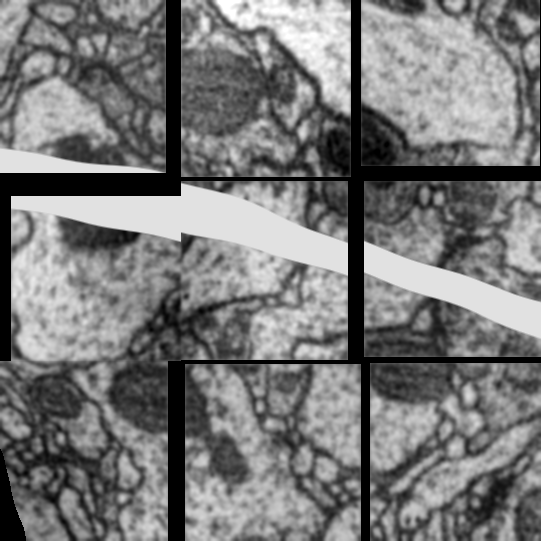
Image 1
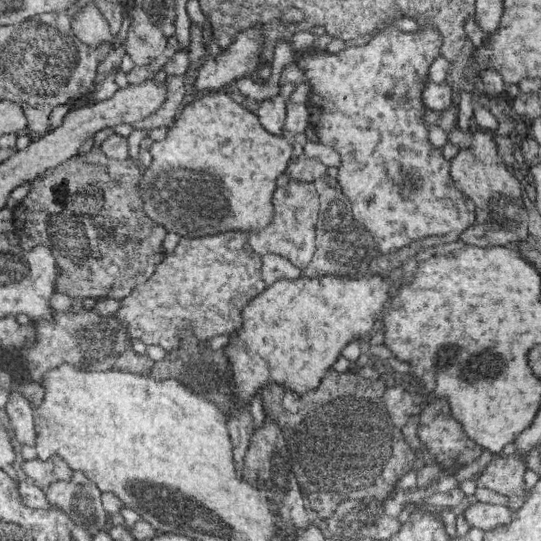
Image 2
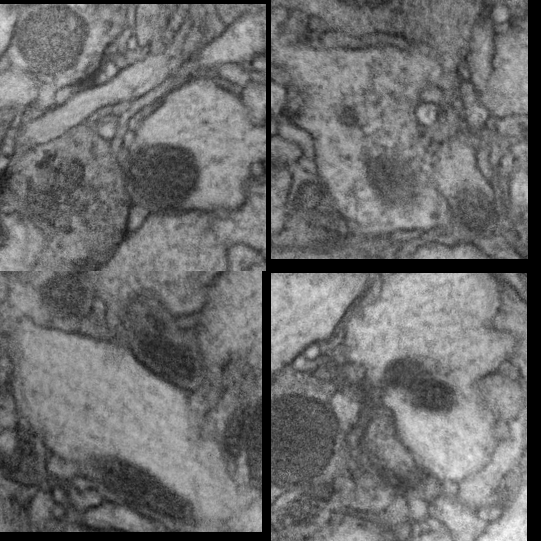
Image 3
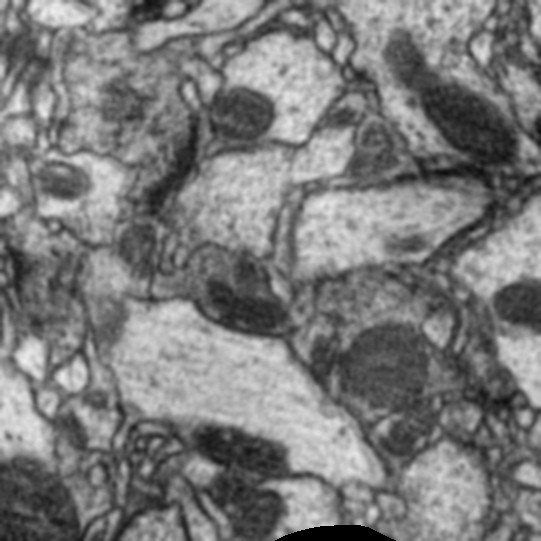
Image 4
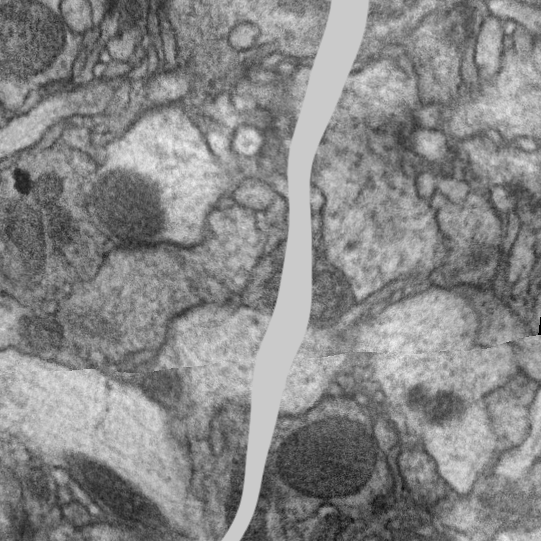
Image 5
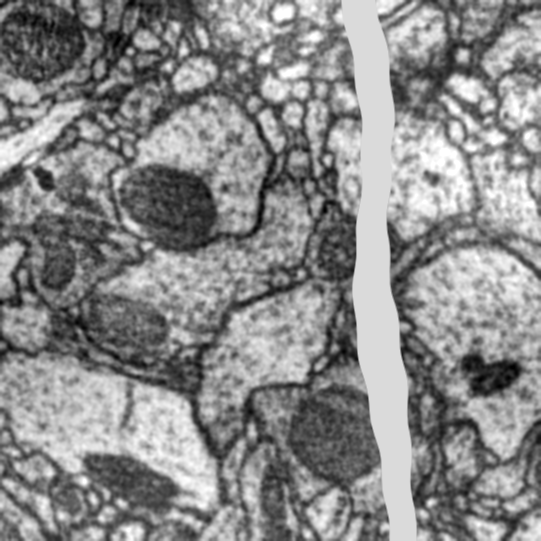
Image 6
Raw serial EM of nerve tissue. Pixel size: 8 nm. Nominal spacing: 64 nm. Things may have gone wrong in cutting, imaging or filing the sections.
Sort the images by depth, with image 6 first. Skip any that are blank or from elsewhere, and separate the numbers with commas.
6, 5, 2, 3, 1, 4

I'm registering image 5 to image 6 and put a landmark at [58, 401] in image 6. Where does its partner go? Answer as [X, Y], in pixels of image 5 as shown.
[42, 395]

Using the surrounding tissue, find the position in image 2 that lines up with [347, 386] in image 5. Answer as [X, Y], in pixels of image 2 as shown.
[351, 358]

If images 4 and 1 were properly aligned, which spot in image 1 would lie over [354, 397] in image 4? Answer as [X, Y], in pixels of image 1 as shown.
[237, 53]

